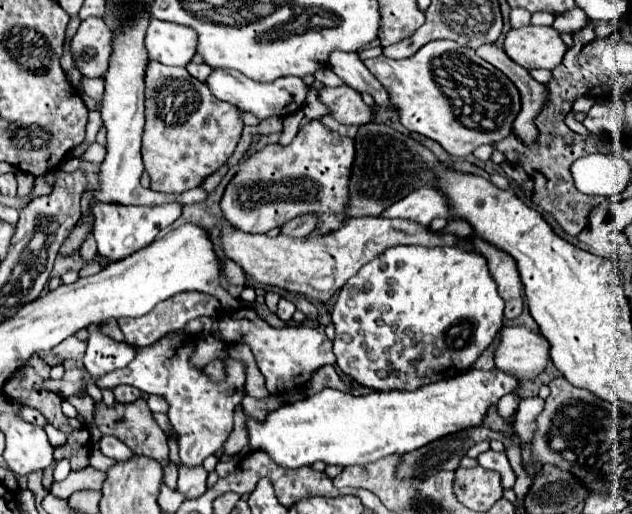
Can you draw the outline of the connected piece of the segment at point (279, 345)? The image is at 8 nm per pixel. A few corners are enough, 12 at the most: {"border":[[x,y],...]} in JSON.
{"border":[[224,311],[218,339],[246,343],[270,395],[334,365],[324,327],[276,329]]}

